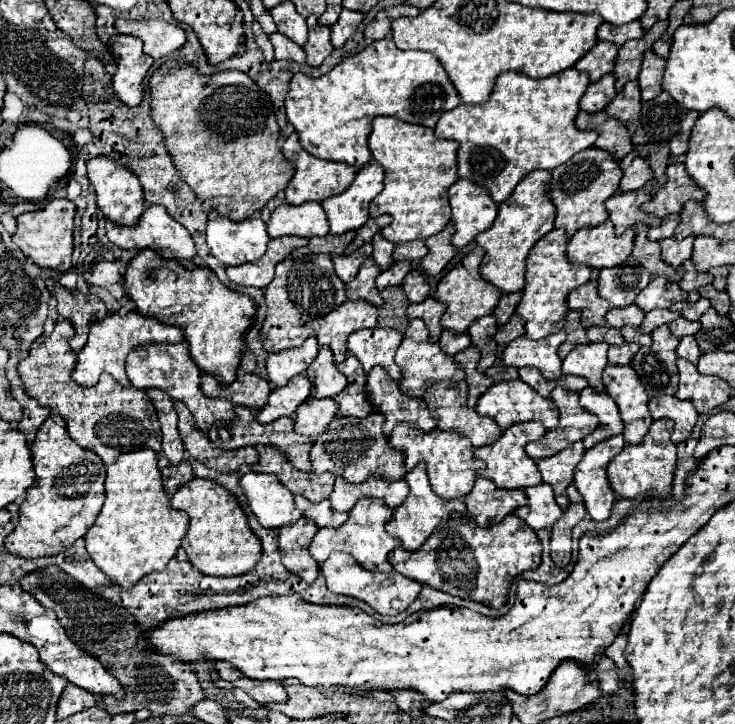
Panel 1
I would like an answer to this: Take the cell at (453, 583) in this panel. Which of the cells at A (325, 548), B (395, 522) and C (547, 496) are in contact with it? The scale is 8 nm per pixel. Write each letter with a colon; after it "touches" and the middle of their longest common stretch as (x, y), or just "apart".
A: touches (388, 556)
B: touches (427, 537)
C: touches (524, 522)

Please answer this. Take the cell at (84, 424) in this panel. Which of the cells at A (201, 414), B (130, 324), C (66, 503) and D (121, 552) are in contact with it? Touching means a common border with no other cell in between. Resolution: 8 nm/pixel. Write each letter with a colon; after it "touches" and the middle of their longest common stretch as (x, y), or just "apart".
A: touches (137, 387)
B: touches (97, 381)
C: touches (75, 440)
D: touches (134, 450)

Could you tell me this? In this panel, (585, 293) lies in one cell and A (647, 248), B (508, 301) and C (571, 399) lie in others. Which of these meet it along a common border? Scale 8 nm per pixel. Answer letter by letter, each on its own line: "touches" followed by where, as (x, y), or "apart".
A: apart
B: apart
C: apart

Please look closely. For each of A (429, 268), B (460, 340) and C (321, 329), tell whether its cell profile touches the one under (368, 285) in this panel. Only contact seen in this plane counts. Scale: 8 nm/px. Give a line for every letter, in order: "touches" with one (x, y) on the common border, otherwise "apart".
A: apart
B: apart
C: touches (364, 300)

